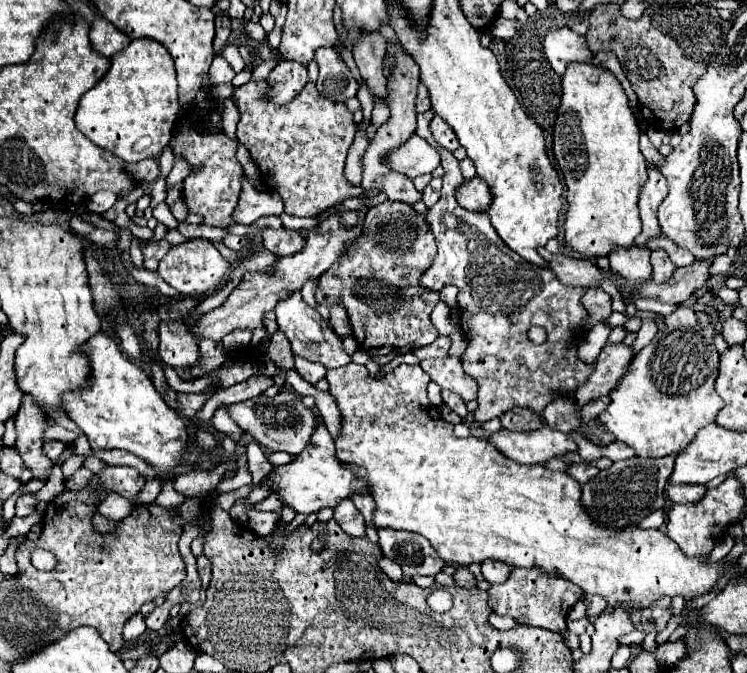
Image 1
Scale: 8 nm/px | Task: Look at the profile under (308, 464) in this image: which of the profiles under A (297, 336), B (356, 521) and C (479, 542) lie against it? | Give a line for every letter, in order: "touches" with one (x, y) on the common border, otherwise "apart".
A: apart
B: touches (339, 501)
C: touches (337, 457)

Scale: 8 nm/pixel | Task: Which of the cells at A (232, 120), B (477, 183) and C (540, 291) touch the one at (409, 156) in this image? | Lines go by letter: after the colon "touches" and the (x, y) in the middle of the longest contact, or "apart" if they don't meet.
A: apart
B: apart
C: touches (432, 144)

